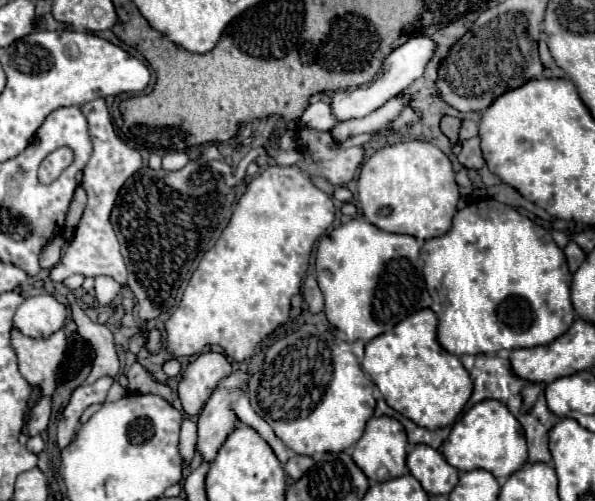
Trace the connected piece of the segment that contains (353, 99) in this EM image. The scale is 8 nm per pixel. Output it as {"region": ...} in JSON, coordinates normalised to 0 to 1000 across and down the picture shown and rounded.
{"region":[[[691,74],[684,78],[677,90],[671,90],[650,118],[647,118],[647,142],[640,146],[637,158],[630,158],[624,170],[610,170],[600,178],[583,178],[583,182],[570,182],[560,190],[560,226],[570,242],[583,242],[583,238],[597,238],[597,234],[613,234],[617,226],[637,218],[644,206],[650,206],[657,194],[671,190],[674,182],[681,182],[697,158],[704,158],[718,134],[718,126],[724,122],[728,106],[734,98],[734,86],[724,74]]]}

